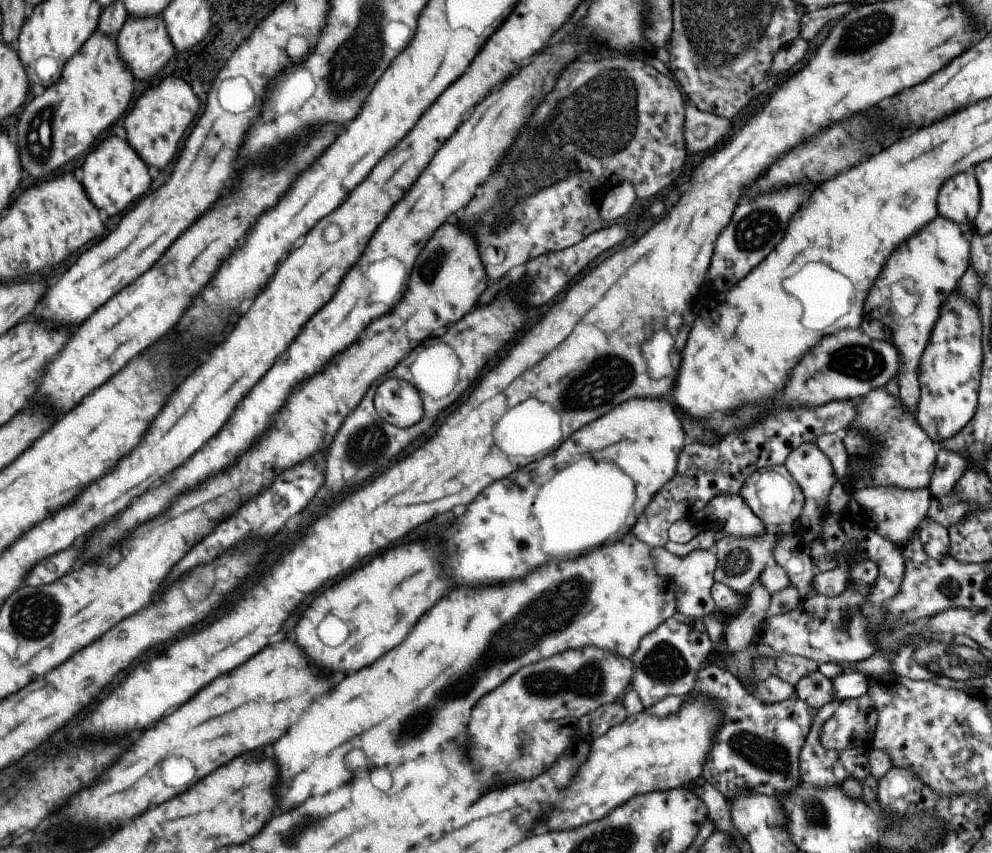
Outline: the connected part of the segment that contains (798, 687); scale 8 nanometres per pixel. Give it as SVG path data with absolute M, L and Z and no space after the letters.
M818 671L803 676L790 689L796 694L796 698L803 700L812 711L833 701L831 681Z

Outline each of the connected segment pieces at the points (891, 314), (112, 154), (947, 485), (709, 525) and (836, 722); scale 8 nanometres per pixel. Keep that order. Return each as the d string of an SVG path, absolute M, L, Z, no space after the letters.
M939 215L935 216L921 228L921 232L893 250L893 256L889 256L863 300L864 316L878 318L890 328L890 339L897 348L899 362L899 402L913 416L919 402L918 362L939 316L941 304L954 291L957 281L969 266L971 236L972 225L957 224Z
M117 136L104 139L97 148L86 154L81 168L83 168L81 186L85 190L85 196L95 208L107 212L107 216L123 212L129 204L135 202L137 196L143 196L149 190L147 166L139 160L139 156L133 152L126 140Z
M938 448L936 451L935 468L931 472L929 486L927 486L930 494L933 497L949 494L955 482L965 472L965 468L969 468L967 460L969 458L965 458L965 454L961 456L957 452L949 452L949 450Z
M738 494L713 496L696 519L701 529L712 532L715 541L725 535L757 538L764 530L764 524Z
M869 694L840 700L829 720L821 726L820 745L836 751L859 748L872 740L876 722L875 708Z

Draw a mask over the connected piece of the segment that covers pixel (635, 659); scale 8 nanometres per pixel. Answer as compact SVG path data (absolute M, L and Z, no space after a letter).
M675 611L665 622L661 622L653 632L639 640L637 650L629 660L633 664L631 689L635 690L642 706L649 708L667 695L685 696L693 690L697 672L714 646L699 617L686 617Z

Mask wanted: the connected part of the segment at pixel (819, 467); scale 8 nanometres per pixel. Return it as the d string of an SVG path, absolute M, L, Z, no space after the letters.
M803 443L794 448L785 457L783 465L787 469L787 472L793 476L793 480L797 482L797 486L801 488L801 492L803 492L803 508L801 509L801 514L797 517L797 522L803 528L809 530L805 538L810 541L821 534L822 519L828 514L824 512L825 506L827 506L831 487L836 483L837 479L835 472L833 472L833 466L831 466L831 462L829 462L827 456L817 448L815 443Z

